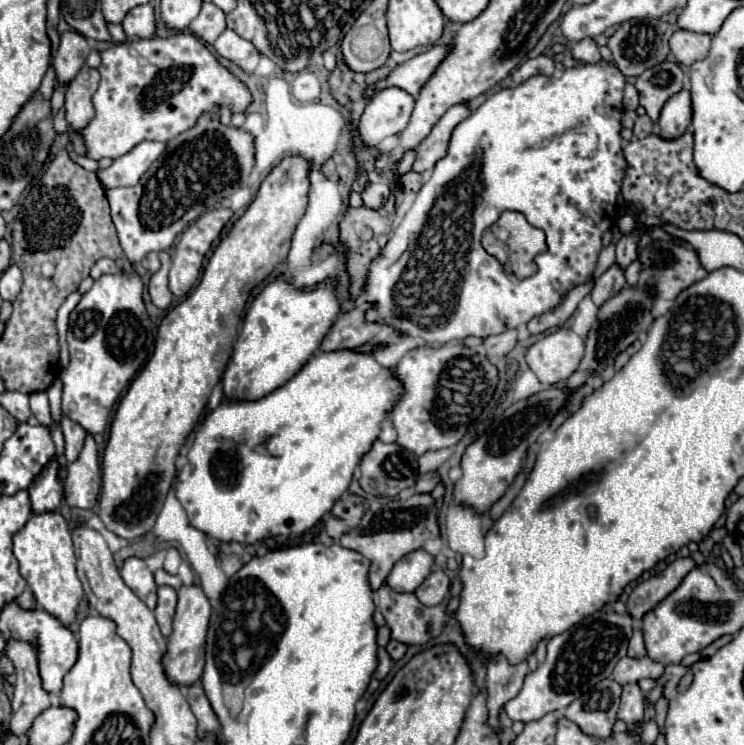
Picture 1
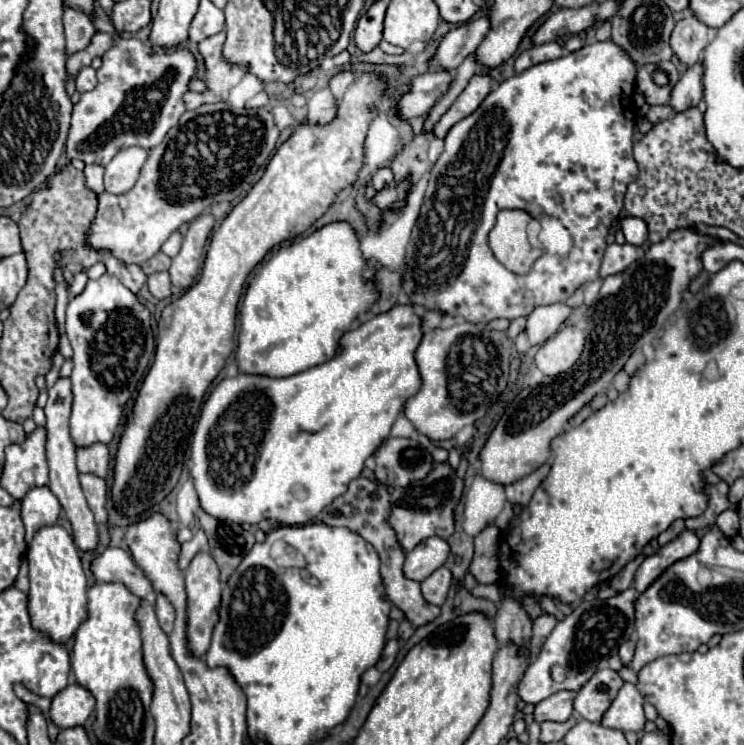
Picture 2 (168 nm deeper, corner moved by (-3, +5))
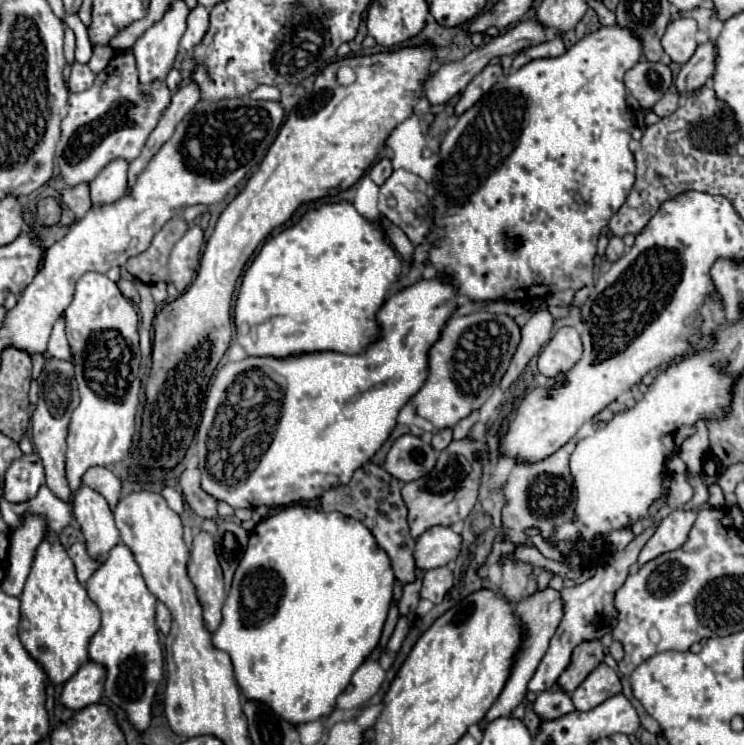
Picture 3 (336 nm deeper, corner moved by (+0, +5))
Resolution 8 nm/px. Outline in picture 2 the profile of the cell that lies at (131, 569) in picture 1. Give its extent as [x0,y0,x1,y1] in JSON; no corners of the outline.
[91,548,155,598]

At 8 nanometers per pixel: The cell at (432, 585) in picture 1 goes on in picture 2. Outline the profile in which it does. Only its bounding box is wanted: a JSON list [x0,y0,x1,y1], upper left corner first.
[421,566,451,606]

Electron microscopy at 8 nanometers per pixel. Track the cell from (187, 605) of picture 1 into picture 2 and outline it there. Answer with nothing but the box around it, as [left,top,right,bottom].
[185,552,221,658]

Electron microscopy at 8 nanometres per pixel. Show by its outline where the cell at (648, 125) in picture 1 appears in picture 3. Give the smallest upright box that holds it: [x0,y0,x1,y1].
[652,90,680,118]

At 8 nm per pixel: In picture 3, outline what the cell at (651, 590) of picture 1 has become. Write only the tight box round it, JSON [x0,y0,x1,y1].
[638,510,696,564]

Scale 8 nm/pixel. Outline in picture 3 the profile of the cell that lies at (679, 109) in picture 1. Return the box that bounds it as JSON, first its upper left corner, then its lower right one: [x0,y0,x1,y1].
[676,40,716,92]

